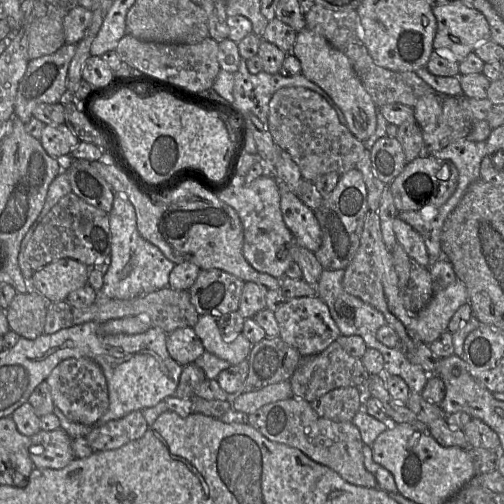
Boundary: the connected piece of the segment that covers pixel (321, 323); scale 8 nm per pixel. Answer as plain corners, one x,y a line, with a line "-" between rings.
318,296
287,300
274,312
274,317
279,327
279,338
295,348
301,357
321,353
341,335
328,306

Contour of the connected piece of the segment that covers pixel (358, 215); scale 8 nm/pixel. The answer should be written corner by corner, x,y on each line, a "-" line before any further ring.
352,169
339,176
332,192
322,199
314,215
321,229
322,243
314,252
324,270
345,270
353,260
359,245
366,216
367,192
361,173

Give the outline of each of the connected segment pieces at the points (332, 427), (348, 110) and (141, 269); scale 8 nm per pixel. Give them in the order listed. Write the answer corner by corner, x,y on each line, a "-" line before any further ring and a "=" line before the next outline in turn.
291,397
266,404
248,414
248,424
267,439
294,447
313,461
331,468
350,484
377,487
375,477
364,466
364,443
359,429
352,421
336,422
320,417
311,408
310,403
=
307,28
297,33
291,53
300,62
301,74
320,87
340,109
352,136
362,143
367,141
375,132
378,108
363,88
346,55
=
115,193
113,206
109,212
109,225
110,266
103,276
103,286
98,291
98,297
128,300
166,288
169,284
169,275
176,264
169,261
159,248
140,235
135,209
123,195

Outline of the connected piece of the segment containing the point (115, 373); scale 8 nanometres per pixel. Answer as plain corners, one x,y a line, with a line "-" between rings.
151,327
140,334
109,335
104,340
97,339
97,345
90,346
94,352
102,352
102,358
91,359
102,369
108,387
109,407
92,424
75,423
67,419
56,407
53,413
59,419
60,427
70,438
85,437
92,430
109,421
120,419
133,411
154,407
159,402
174,395
183,367
175,362
166,348
167,334
159,328

